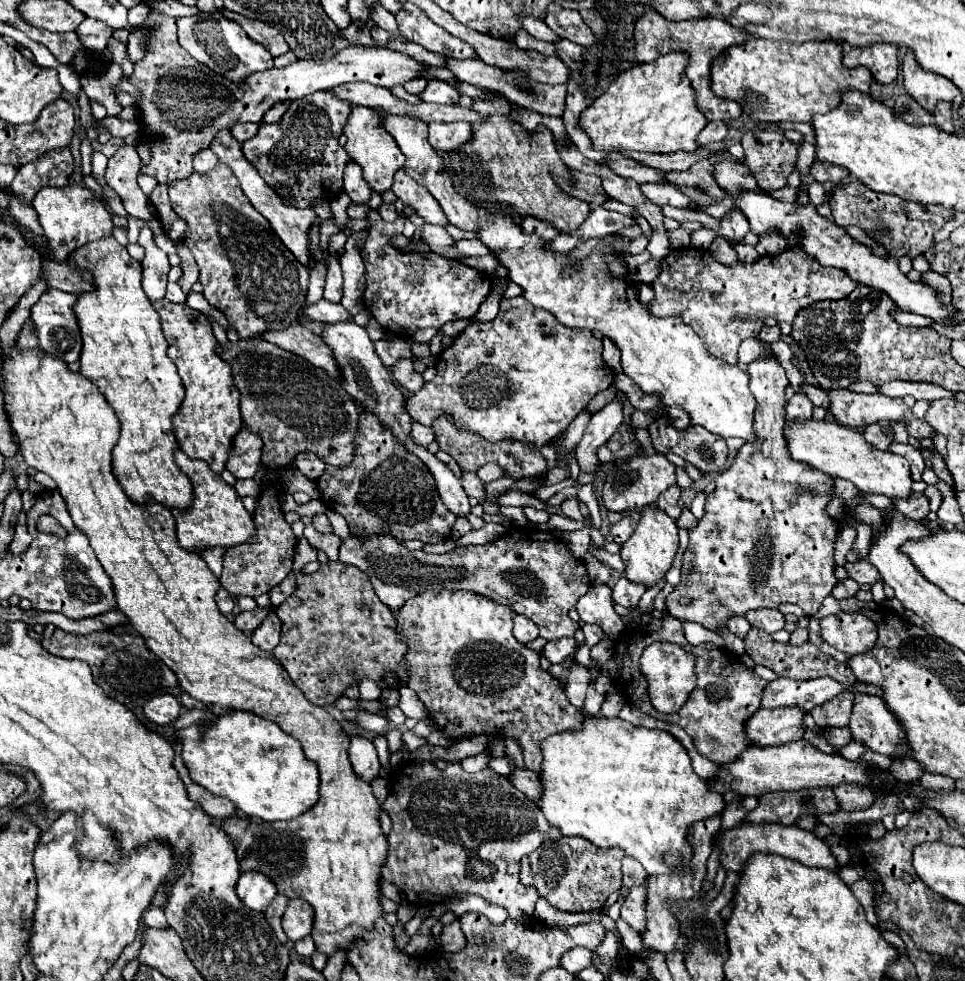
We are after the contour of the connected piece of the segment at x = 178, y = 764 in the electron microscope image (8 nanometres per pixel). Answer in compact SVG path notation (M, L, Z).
M175 740L175 746L173 746L173 748L175 748L175 760L173 760L173 766L175 766L175 770L179 772L179 776L181 776L183 784L185 784L185 788L187 788L187 796L189 796L189 800L201 804L201 808L203 808L209 816L213 816L215 820L219 820L221 816L233 816L233 814L235 814L235 806L233 806L227 798L215 796L215 794L211 794L209 790L201 788L197 782L191 780L189 770L187 770L187 766L185 766L183 758L181 758L181 744L179 744L177 740Z

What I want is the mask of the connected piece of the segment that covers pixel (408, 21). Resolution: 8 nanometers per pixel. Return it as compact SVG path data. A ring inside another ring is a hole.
M405 4L397 14L395 14L399 32L407 36L411 42L421 44L423 48L447 56L447 58L477 58L477 52L465 44L463 40L457 40L445 28L437 26L427 18L423 10L417 6Z

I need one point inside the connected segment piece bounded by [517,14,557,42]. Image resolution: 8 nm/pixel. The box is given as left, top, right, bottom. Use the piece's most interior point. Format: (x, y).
(537, 28)

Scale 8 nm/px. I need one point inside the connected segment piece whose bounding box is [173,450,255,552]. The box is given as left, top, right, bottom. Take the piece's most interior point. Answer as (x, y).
(217, 518)

